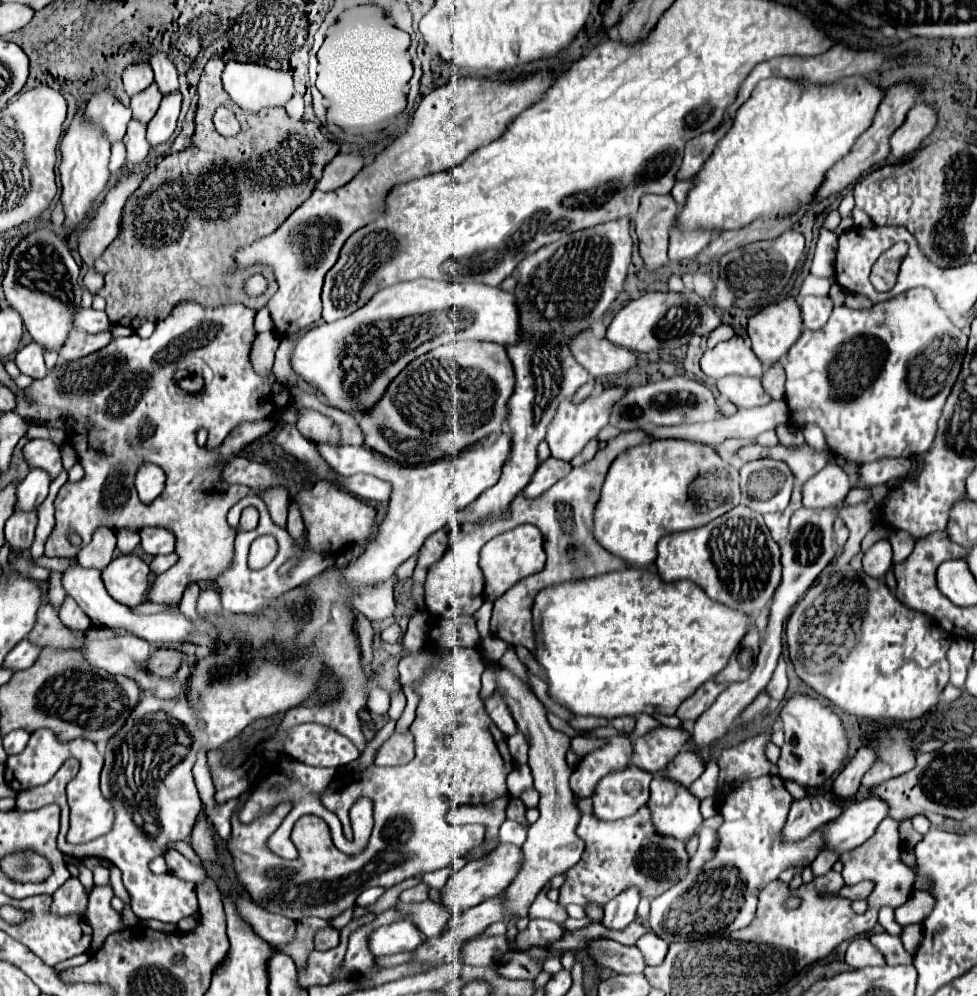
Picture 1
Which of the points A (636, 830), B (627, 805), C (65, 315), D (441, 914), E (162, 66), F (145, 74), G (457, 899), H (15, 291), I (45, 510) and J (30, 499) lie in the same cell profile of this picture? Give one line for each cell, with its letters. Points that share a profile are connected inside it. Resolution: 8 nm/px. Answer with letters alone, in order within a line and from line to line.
A
B
C H
D
E
F
G
I
J

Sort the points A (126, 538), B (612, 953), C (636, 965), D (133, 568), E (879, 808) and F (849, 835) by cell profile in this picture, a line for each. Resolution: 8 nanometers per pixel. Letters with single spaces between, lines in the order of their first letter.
A
B C
D
E F

